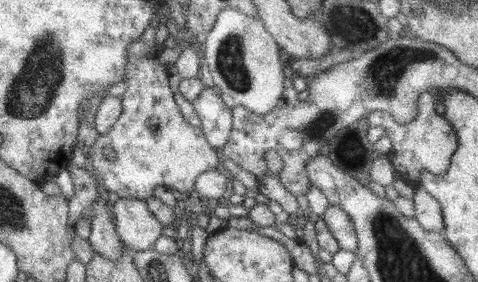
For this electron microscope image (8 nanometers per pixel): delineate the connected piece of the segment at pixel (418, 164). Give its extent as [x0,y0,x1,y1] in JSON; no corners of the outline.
[367,90,458,186]

